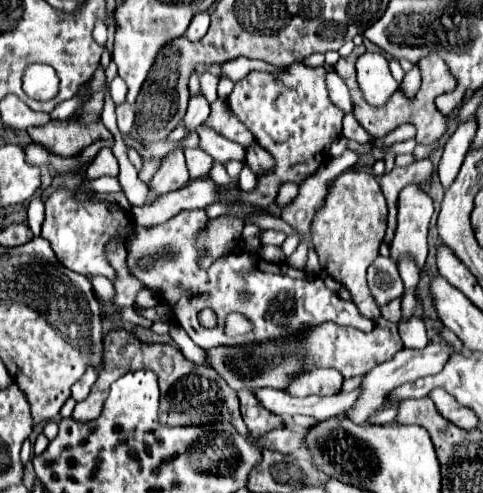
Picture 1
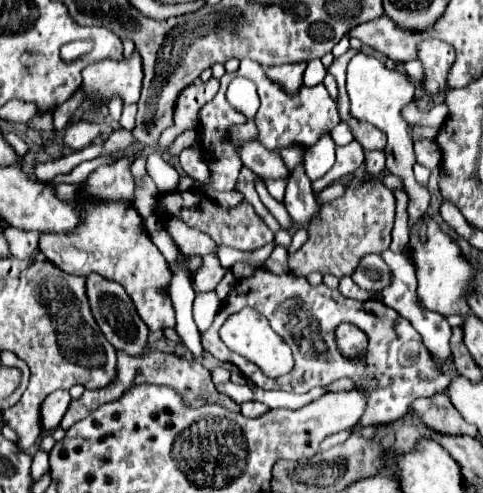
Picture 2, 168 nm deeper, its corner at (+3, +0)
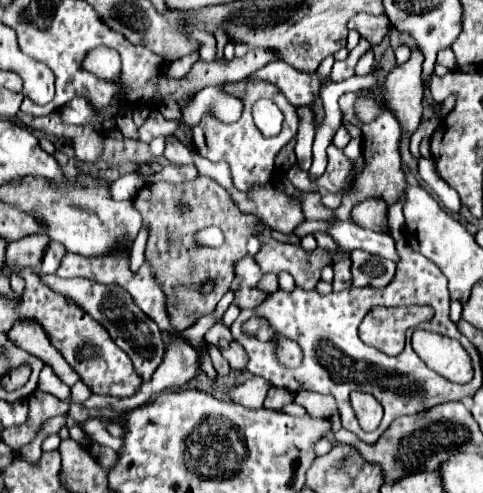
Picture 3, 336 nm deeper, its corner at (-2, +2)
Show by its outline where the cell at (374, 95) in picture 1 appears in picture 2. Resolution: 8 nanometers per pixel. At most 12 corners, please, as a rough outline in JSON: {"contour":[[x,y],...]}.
{"contour":[[363,52],[347,68],[349,112],[387,134],[387,170],[403,178],[409,224],[429,206],[413,176],[401,110],[413,82]]}

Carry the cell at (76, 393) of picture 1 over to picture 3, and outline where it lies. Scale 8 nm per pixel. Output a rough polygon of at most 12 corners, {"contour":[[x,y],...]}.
{"contour":[[82,380],[72,390],[72,400],[84,402],[90,398],[90,388]]}

